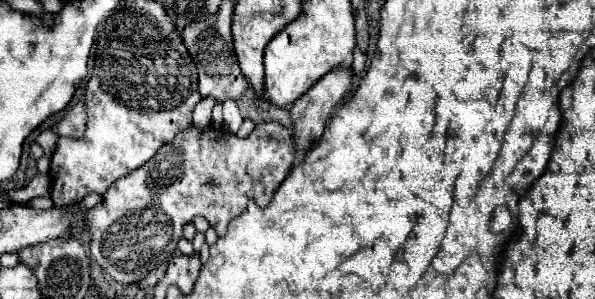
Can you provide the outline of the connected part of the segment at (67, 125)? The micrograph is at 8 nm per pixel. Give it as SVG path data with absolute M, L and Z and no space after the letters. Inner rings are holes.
M80 101L56 125L56 135L70 137L70 139L80 139L84 135L84 131L86 131L86 105Z

